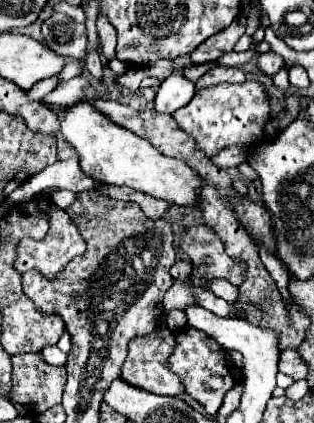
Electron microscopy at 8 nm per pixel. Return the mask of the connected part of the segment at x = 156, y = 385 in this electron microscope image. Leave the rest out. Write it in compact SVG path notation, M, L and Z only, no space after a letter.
M160 327L154 333L146 335L146 337L134 337L128 343L128 357L122 365L122 381L126 381L128 385L134 385L138 389L156 393L156 395L182 395L184 393L184 385L180 383L178 377L174 377L168 367L166 361L174 351L174 333L168 327Z

